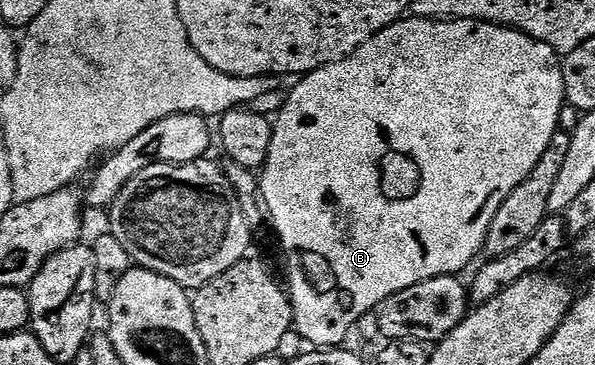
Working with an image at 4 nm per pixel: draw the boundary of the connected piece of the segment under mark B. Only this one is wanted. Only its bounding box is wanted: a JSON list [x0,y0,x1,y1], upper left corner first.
[259,17,567,349]

